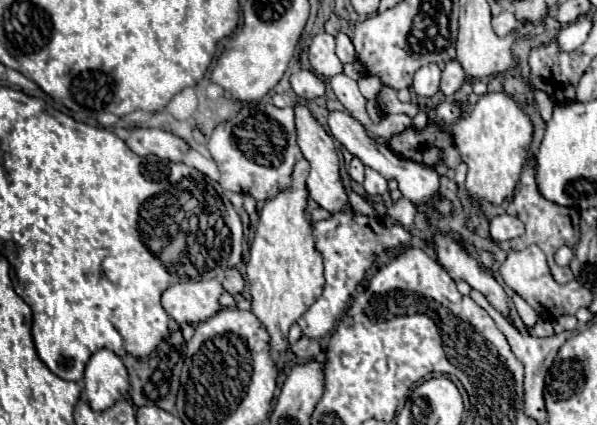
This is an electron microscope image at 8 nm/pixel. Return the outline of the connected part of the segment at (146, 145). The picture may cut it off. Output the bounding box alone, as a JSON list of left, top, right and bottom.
[127,128,187,162]

